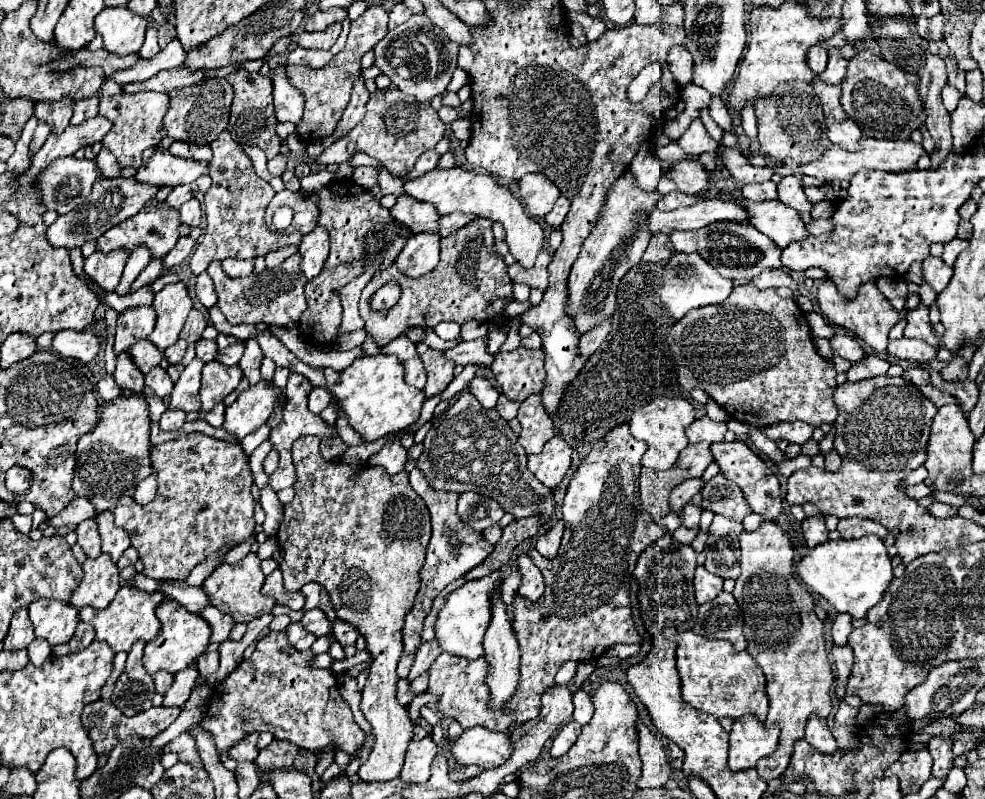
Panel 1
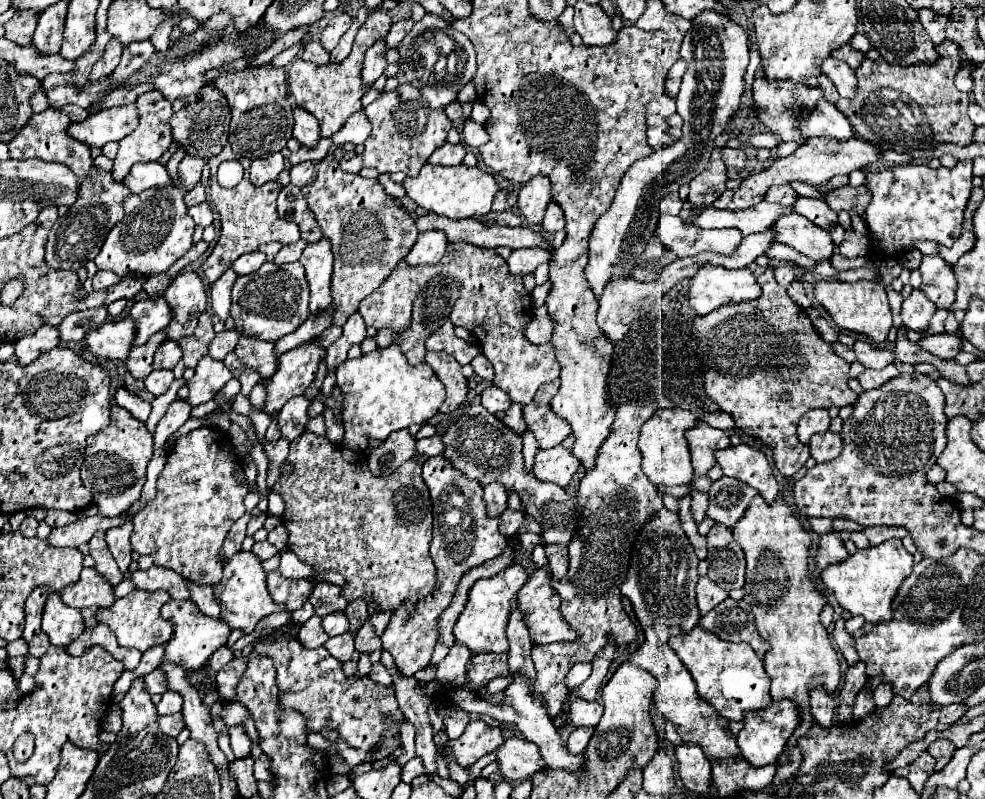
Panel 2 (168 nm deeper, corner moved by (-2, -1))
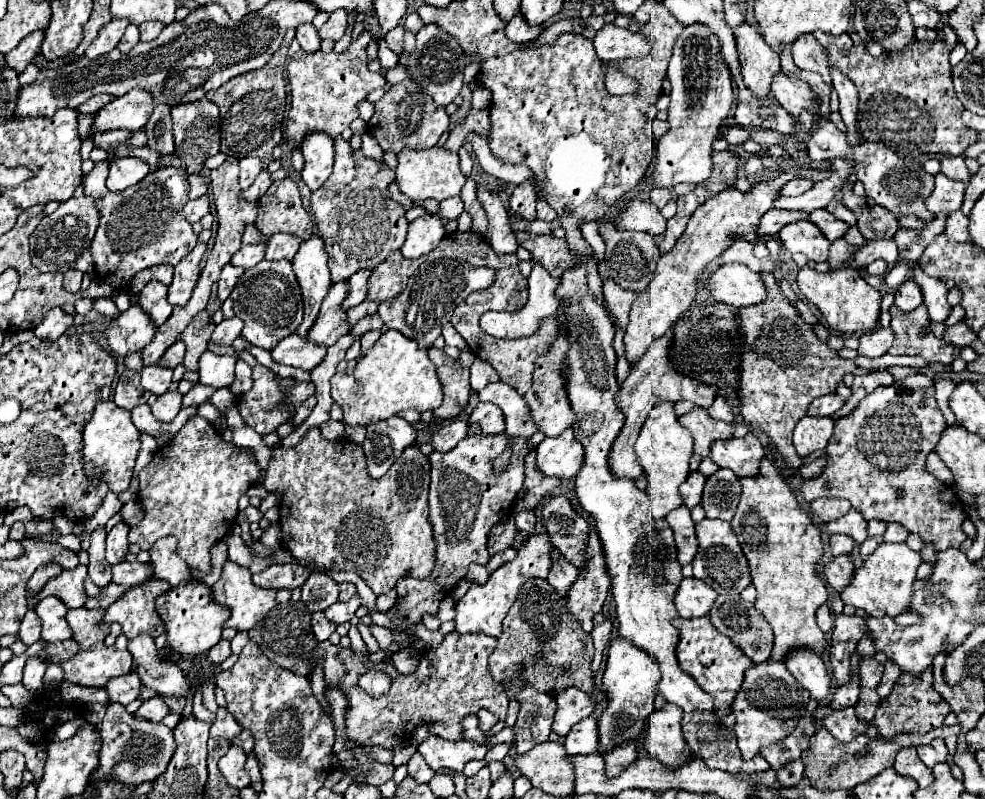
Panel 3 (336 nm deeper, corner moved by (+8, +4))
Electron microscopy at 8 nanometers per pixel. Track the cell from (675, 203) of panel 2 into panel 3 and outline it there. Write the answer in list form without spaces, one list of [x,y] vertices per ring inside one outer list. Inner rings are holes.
[[[656,187],[652,190],[650,197],[652,197],[652,203],[662,209],[672,199],[672,191],[670,189],[662,189],[662,187]]]

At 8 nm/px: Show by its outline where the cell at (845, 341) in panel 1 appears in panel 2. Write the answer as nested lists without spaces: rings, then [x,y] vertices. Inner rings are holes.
[[[864,340],[854,342],[854,352],[856,352],[856,360],[864,368],[882,370],[884,366],[894,362],[894,352],[892,350],[884,350],[884,348],[878,348],[878,346],[874,348],[870,342],[864,342]]]

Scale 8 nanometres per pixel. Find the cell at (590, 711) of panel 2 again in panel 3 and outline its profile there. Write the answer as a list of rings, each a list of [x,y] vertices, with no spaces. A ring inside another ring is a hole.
[[[568,687],[564,693],[560,693],[556,697],[556,703],[558,703],[558,709],[556,709],[552,731],[560,737],[566,737],[570,733],[572,725],[590,717],[594,711],[590,697],[576,687]]]

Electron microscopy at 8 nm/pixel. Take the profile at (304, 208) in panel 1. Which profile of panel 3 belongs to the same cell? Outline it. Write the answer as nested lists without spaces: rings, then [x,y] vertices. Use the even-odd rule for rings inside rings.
[[[290,177],[272,183],[270,189],[258,199],[258,215],[254,225],[262,237],[292,233],[300,239],[310,239],[314,233],[312,217],[302,207],[298,187]]]

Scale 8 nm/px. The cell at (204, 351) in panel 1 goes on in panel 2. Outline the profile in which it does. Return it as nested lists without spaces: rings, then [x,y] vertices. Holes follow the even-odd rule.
[[[224,330],[224,332],[216,334],[216,338],[210,342],[208,354],[210,354],[214,360],[224,360],[224,356],[234,350],[238,338],[240,338],[240,334],[238,334],[236,330],[230,330],[230,332]]]

